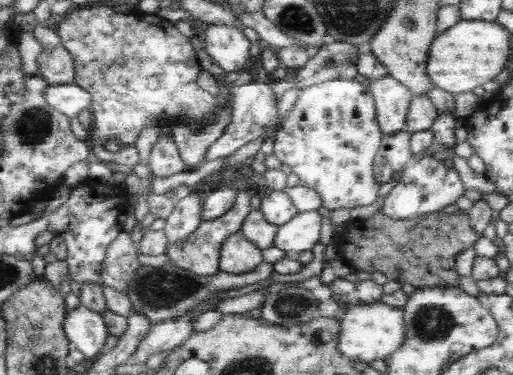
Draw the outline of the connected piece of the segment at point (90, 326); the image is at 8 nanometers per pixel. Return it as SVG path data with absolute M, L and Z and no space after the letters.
M83 303L67 311L65 329L71 344L87 359L99 357L107 336L111 335L104 316Z

